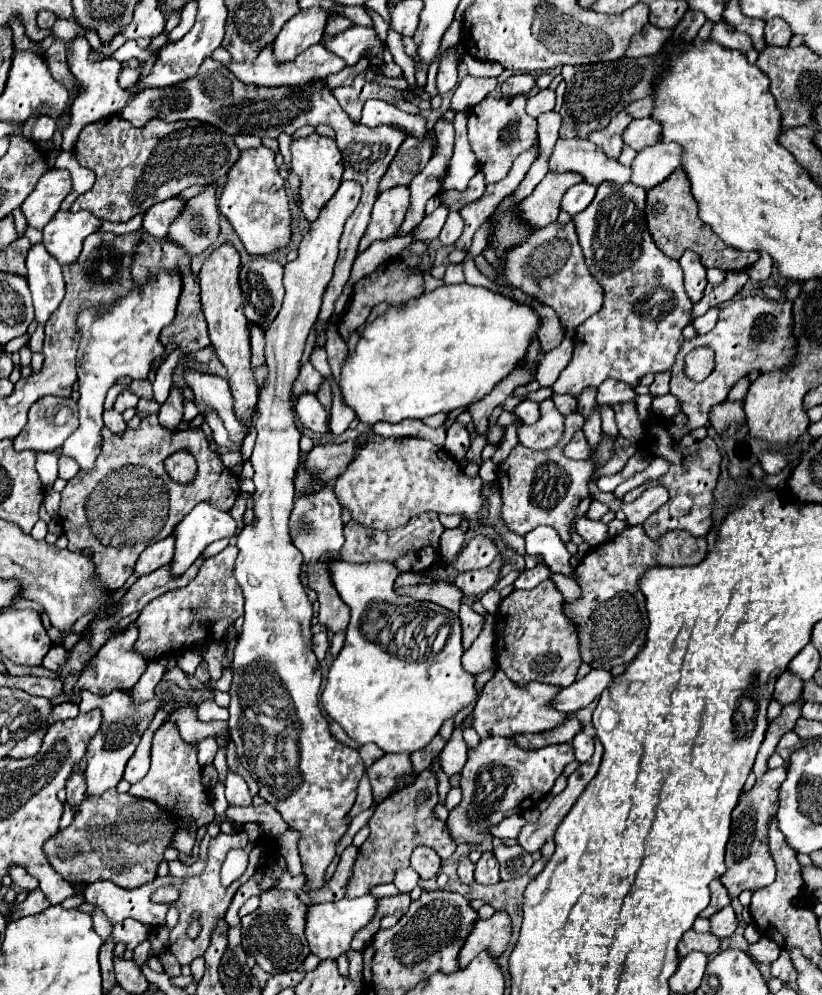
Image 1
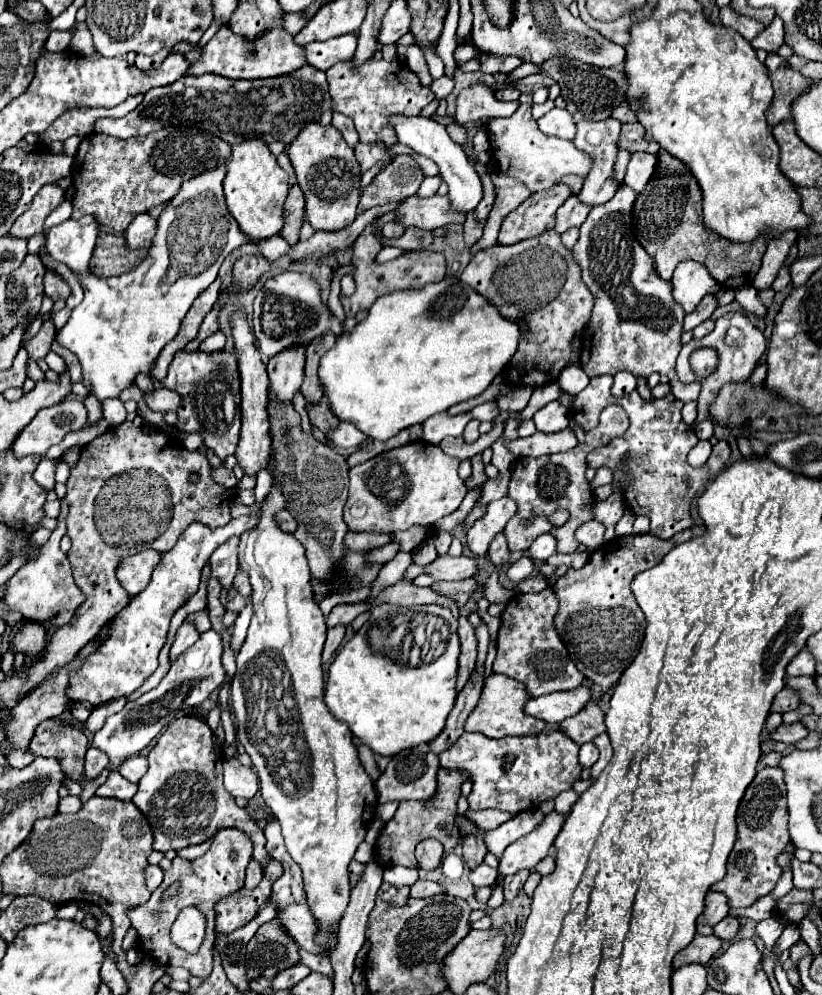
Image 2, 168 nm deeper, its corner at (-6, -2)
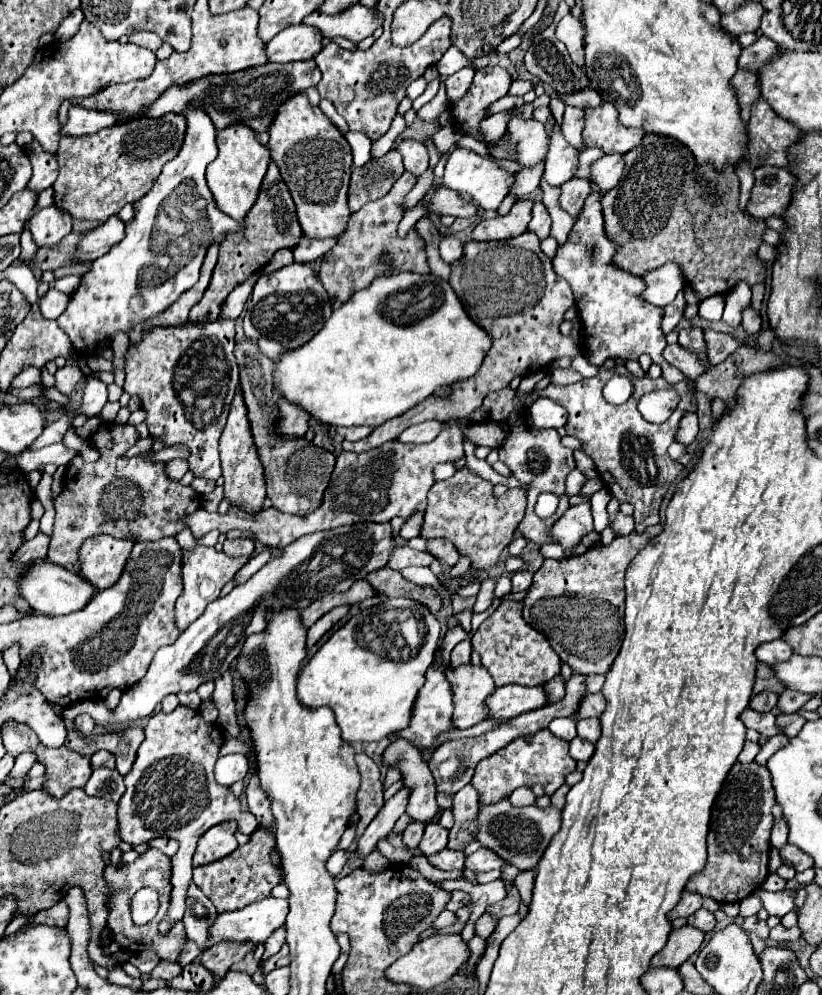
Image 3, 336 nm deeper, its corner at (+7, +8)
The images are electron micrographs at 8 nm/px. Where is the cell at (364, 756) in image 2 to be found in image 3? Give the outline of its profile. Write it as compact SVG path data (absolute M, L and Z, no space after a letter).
M357 754L355 760L357 760L357 766L359 766L359 774L361 774L361 788L357 792L357 812L361 816L361 820L357 824L355 842L347 848L349 854L355 852L357 838L365 832L367 824L375 818L375 814L385 804L383 786L381 786L381 780L379 780L379 766L367 754Z

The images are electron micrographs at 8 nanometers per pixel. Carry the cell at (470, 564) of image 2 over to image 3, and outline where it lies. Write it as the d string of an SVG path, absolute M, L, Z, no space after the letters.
M395 546L391 556L389 556L389 564L387 566L393 568L393 570L403 570L407 566L429 566L433 560L435 560L435 556L431 556L431 554L411 550L409 546L405 546L405 548Z

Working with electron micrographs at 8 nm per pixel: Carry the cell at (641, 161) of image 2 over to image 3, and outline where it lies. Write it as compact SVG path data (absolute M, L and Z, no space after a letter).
M609 154L591 164L591 182L601 190L609 192L617 186L623 172L623 160L619 154Z

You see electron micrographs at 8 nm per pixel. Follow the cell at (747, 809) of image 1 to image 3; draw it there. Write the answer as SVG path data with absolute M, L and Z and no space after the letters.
M735 762L735 768L727 774L727 780L723 782L723 788L711 808L711 828L707 834L707 864L701 872L691 876L687 882L687 892L699 892L701 896L709 896L717 902L741 902L749 894L761 888L765 882L769 870L767 870L767 852L769 852L769 836L773 828L773 814L771 808L775 804L775 790L771 786L771 774L765 766L759 766L755 762L741 764Z

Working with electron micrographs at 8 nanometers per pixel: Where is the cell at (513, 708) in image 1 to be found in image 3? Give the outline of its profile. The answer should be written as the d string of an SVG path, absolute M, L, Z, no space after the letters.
M465 664L461 668L447 668L445 676L451 686L455 702L453 726L469 728L485 720L485 698L495 690L491 674L481 666Z

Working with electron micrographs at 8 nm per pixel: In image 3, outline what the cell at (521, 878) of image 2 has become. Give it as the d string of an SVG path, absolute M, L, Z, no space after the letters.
M444 880L436 882L436 884L449 892L462 890L469 894L467 908L471 910L471 916L469 916L469 924L461 932L465 944L473 938L473 932L475 932L473 926L475 926L477 918L483 916L483 912L487 910L487 906L503 900L505 894L507 894L505 884L501 880L495 880L495 882L489 882L489 884L477 884L477 886L473 886L473 884L465 880Z

